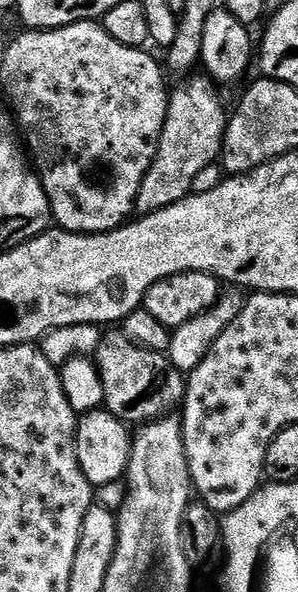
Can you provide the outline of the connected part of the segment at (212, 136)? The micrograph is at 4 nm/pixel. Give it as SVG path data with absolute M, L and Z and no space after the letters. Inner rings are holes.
M210 77L191 78L170 91L167 119L161 132L157 152L145 180L141 180L135 210L140 215L152 214L187 197L196 189L195 181L220 161L223 138L227 135L229 110L223 107L220 87Z

